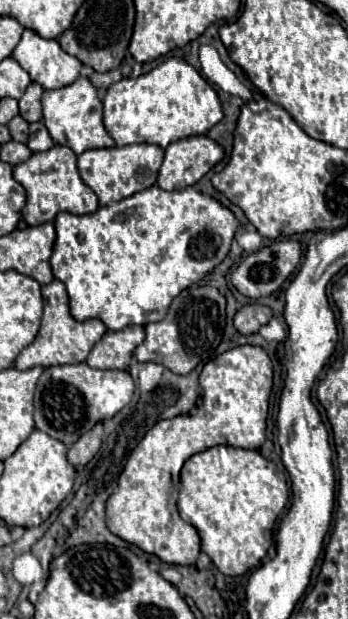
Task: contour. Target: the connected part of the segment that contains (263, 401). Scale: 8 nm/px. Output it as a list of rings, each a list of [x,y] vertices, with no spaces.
[[[240,345],[212,361],[208,361],[200,373],[202,406],[196,413],[176,416],[174,419],[158,421],[138,443],[128,457],[128,463],[118,479],[118,491],[106,503],[106,525],[120,539],[140,547],[142,551],[160,557],[170,565],[194,565],[200,555],[198,531],[182,521],[178,515],[177,499],[180,471],[184,461],[194,453],[206,451],[216,445],[230,445],[236,449],[260,449],[266,439],[266,415],[268,415],[270,389],[272,389],[272,361],[262,347]]]

